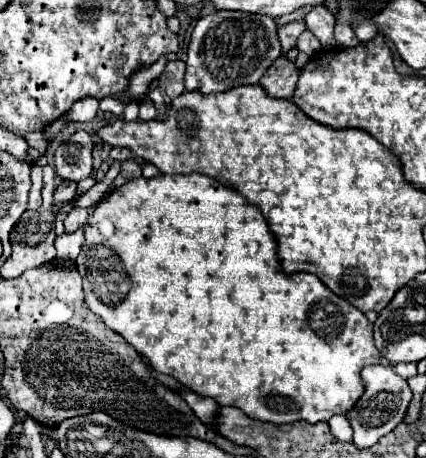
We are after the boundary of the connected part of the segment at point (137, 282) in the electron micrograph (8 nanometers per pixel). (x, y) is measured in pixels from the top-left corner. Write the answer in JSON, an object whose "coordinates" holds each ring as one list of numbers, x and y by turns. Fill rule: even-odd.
{"coordinates":[[177,173,177,175,157,175,151,179,139,177,111,191,111,195,107,195,95,207,85,227,85,247,83,247,85,251,79,253,75,263,83,277,85,299,89,309,95,311,95,315,99,315,109,329,121,333,129,345,133,345,143,357,147,357,147,361,155,371,175,377,187,389,199,395,213,397,219,405,239,407,247,415,253,415,253,419,261,419,267,423,293,423,299,419,305,419,309,423,329,421,331,415,345,413,361,397,363,383,359,371,365,365,383,361,373,341,373,323,369,323,369,319,361,311,357,311,351,303,347,303,339,295,333,295,333,291,329,291,329,287,325,287,325,283,321,283,317,275,285,273,279,265,275,247,277,245,273,233,269,231,261,211,253,209,251,203,247,203,241,195,237,195,237,191,231,191,229,187,201,173,189,173,189,175]]}

